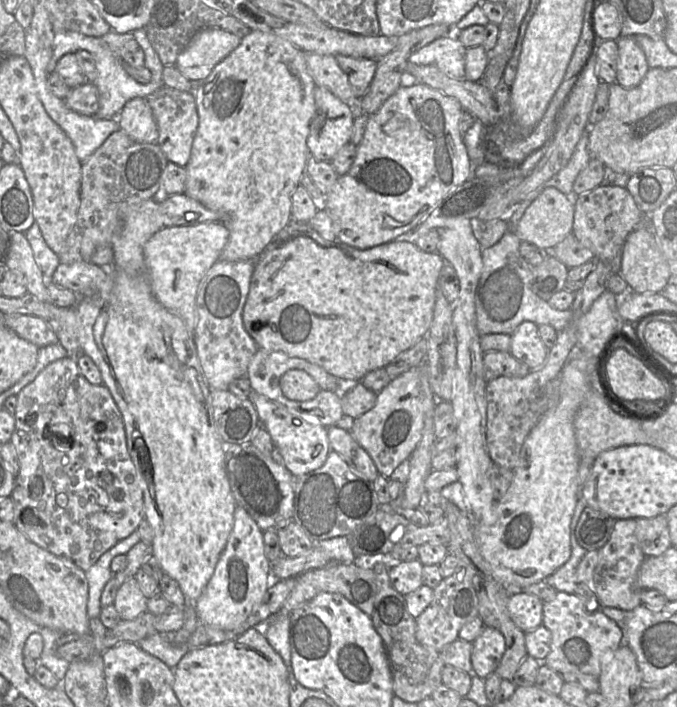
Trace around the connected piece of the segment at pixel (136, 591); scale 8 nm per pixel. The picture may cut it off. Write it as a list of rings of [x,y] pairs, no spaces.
[[[134,577],[127,579],[118,589],[113,606],[122,621],[134,619],[147,611],[147,599]]]

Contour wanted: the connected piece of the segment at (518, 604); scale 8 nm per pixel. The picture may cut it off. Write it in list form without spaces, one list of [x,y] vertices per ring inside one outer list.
[[[519,592],[509,596],[507,608],[514,624],[526,633],[543,625],[543,605],[539,597]]]

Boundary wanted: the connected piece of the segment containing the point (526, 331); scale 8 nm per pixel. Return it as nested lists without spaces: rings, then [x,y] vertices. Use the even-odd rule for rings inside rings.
[[[530,321],[522,322],[511,334],[509,352],[519,361],[526,364],[530,370],[543,366],[549,349],[542,342],[538,325]]]

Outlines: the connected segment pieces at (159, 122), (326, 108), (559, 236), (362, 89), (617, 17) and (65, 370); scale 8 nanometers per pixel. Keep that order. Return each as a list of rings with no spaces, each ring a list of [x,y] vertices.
[[[164,85],[147,99],[159,132],[157,144],[170,162],[185,167],[190,160],[193,140],[199,125],[194,94]]]
[[[316,86],[314,98],[316,114],[310,124],[307,146],[311,157],[330,162],[351,141],[357,110],[353,104],[343,102],[325,87]]]
[[[546,188],[526,208],[514,231],[521,241],[552,249],[572,233],[574,196]]]
[[[337,55],[337,62],[348,76],[355,100],[360,100],[374,79],[377,62],[374,59]]]
[[[607,1],[597,2],[592,12],[596,40],[617,40],[622,36],[622,18],[618,7]]]
[[[71,355],[48,364],[16,396],[17,405],[14,413],[16,423],[10,443],[15,447],[17,453],[19,473],[15,477],[14,488],[10,496],[14,502],[14,518],[12,523],[36,545],[60,558],[70,561],[81,570],[87,571],[104,553],[119,541],[134,533],[139,524],[145,519],[143,492],[145,480],[129,454],[121,412],[108,388],[103,384],[90,383],[79,370],[76,358]]]

